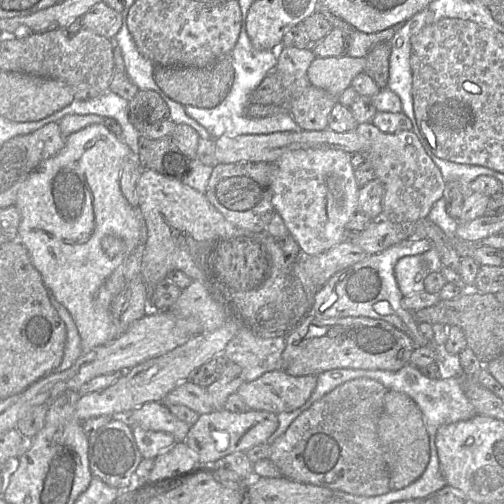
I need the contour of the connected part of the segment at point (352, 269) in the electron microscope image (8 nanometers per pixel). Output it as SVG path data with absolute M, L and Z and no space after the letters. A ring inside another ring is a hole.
M407 238L378 254L370 255L338 271L316 292L313 312L324 318L365 316L385 320L407 334L412 339L415 348L434 343L433 340L428 340L420 333L413 312L402 306L404 296L398 287L394 273L395 265L401 258L424 253L433 247L433 243L428 238Z

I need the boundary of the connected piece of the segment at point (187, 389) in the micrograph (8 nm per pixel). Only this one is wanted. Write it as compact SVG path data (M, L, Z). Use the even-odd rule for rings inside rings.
M183 381L164 398L166 406L182 405L199 415L210 413L214 404L206 388L188 381Z

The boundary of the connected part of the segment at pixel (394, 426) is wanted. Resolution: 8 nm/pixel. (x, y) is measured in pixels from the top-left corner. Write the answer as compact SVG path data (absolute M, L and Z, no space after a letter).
M389 390L384 397L377 434L389 469L390 490L403 489L416 481L428 465L430 447L423 414L415 401L402 392Z

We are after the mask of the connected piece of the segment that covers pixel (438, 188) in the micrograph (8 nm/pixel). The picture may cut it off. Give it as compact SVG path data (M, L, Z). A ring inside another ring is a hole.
M372 122L357 124L355 131L369 141L365 159L371 161L375 177L384 185L382 217L394 223L417 222L427 218L433 204L444 196L446 182L419 137L412 130L385 133Z

